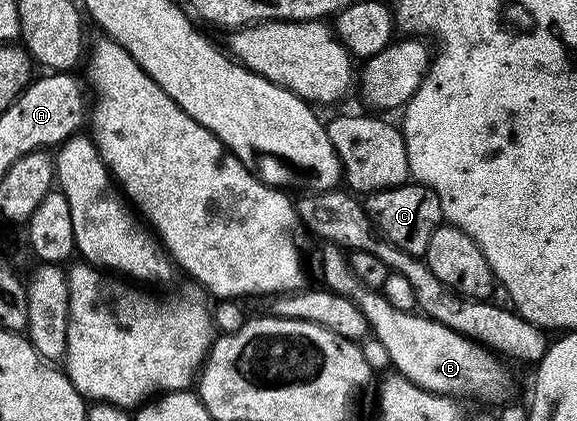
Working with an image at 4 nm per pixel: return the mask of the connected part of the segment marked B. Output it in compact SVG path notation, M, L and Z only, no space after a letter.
M324 245L324 250L319 254L319 270L323 273L322 285L335 295L348 298L364 314L370 326L370 333L373 338L381 342L382 347L389 352L390 365L394 373L400 378L408 378L417 388L428 390L431 394L442 394L444 396L454 396L456 399L481 398L485 402L497 402L496 404L506 404L512 401L511 393L515 390L514 382L507 376L506 372L499 367L500 359L492 356L482 345L472 341L465 335L458 334L445 324L438 323L426 316L423 312L412 312L393 308L389 300L385 300L382 292L371 290L351 270L351 259L338 245Z

